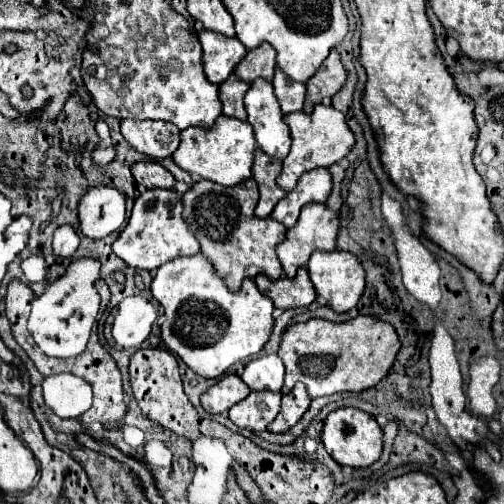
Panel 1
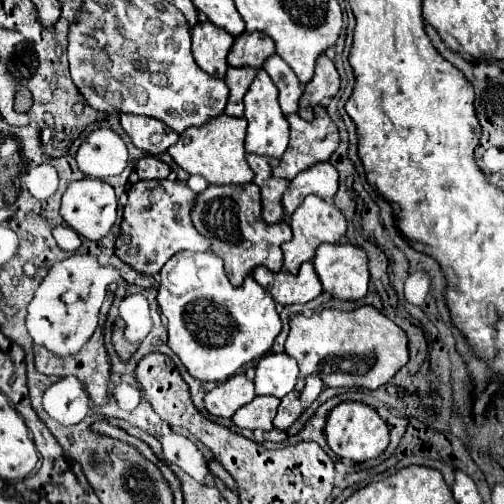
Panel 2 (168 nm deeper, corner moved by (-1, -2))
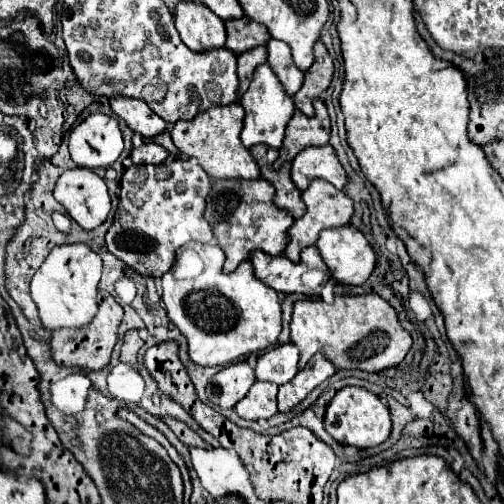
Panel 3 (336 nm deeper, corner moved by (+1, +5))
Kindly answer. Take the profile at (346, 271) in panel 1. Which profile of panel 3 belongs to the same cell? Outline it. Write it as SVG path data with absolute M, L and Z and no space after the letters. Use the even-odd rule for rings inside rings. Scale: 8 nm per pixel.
M346 225L338 229L324 229L316 241L326 267L342 285L362 285L376 265L376 255L366 237Z

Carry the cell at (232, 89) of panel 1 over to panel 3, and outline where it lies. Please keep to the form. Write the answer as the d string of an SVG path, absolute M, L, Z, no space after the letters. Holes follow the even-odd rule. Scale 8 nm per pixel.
M264 45L238 55L238 79L240 79L238 97L242 97L246 93L246 89L250 85L250 79L252 79L252 71L264 61L266 61L266 47Z

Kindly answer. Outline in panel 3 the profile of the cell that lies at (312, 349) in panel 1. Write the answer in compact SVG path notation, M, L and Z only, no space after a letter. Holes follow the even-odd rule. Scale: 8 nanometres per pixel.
M336 295L332 303L320 299L296 301L290 319L290 341L300 349L298 369L316 353L328 357L336 369L360 369L378 373L404 361L412 337L398 323L394 307L378 295Z

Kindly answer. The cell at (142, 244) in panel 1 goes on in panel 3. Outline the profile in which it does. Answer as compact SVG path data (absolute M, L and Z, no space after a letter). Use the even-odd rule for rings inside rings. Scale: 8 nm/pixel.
M176 159L162 165L132 165L130 169L126 169L120 181L120 205L114 215L114 225L106 235L106 249L136 273L144 277L162 277L166 269L170 269L170 261L174 261L176 249L190 241L210 243L214 239L210 225L202 217L210 185L212 179L194 159Z

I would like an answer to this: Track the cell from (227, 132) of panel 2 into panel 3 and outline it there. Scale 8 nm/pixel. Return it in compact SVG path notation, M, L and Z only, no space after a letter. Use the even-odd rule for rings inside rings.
M230 103L198 113L190 121L178 121L170 131L176 149L188 157L198 159L200 167L212 179L258 179L260 169L252 159L248 149L240 141L240 131L244 125L244 109L240 103Z

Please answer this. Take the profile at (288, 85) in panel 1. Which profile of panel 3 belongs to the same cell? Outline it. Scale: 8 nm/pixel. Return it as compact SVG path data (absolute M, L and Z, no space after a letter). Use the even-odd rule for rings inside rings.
M270 39L266 47L268 47L268 65L272 67L272 71L280 79L286 95L292 97L302 87L304 73L294 65L290 47L286 43Z

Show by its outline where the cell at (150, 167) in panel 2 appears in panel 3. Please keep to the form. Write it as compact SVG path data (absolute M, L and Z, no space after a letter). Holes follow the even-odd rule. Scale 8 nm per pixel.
M146 141L140 147L132 149L132 155L130 157L132 157L132 163L134 165L148 165L148 163L162 165L166 161L168 153L166 153L166 149L162 149L154 141Z

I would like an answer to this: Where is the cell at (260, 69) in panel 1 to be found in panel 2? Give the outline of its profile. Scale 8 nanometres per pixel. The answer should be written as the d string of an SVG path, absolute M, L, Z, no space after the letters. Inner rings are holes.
M242 32L234 38L232 52L228 54L228 64L234 68L254 66L262 68L264 60L276 52L270 36L262 32Z

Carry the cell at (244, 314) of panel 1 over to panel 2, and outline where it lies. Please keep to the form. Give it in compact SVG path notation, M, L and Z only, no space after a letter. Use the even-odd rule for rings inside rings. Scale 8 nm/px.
M180 252L164 264L160 276L162 284L158 288L158 306L168 318L168 346L180 356L182 364L196 380L224 382L244 364L270 352L276 336L282 330L282 322L276 312L274 298L252 276L246 276L242 286L232 286L226 278L222 260L212 252Z

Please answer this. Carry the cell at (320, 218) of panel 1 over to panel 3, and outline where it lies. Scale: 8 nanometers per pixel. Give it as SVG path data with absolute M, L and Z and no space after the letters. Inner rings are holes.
M314 179L310 183L310 187L302 193L302 201L306 203L306 213L304 213L304 217L296 219L294 225L288 229L288 245L284 249L284 255L292 263L300 261L300 251L304 247L310 247L310 245L316 243L318 233L322 229L326 229L326 227L344 227L344 225L348 225L348 221L354 213L352 199L346 197L340 189L334 189L334 185L330 185L328 181L322 181L322 179Z

